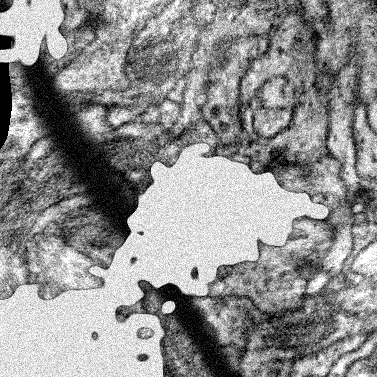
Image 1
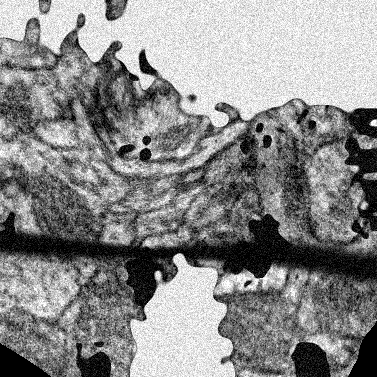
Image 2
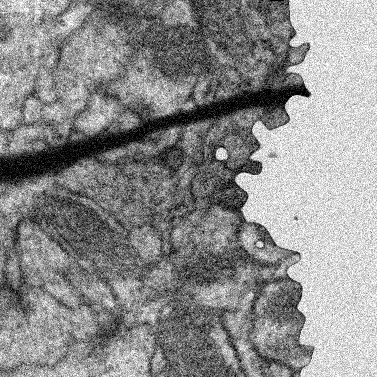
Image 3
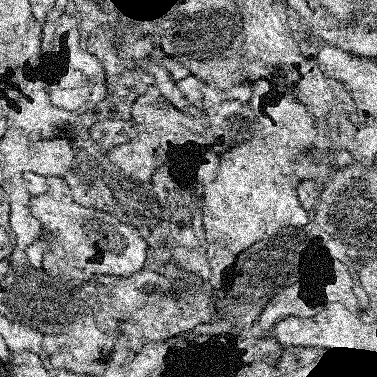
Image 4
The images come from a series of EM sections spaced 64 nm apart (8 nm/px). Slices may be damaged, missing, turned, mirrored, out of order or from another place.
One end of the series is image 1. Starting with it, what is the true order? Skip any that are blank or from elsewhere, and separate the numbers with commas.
1, 4, 3, 2

